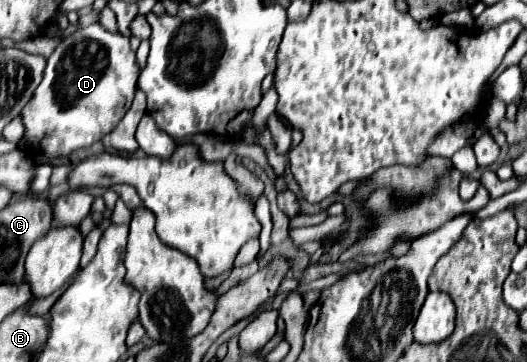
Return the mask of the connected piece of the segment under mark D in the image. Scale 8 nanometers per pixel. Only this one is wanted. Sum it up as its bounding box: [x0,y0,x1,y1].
[21,24,139,156]

